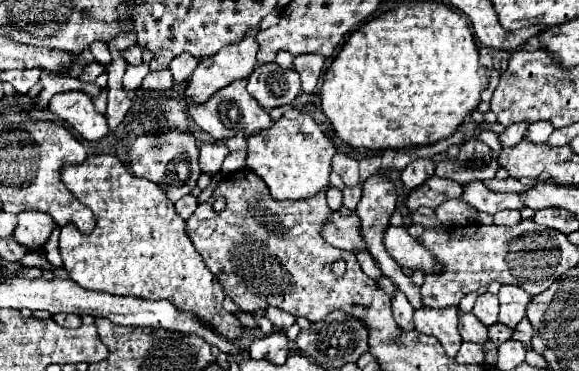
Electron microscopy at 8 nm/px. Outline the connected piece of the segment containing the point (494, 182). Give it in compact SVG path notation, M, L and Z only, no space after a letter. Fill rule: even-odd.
M507 177L507 179L491 179L485 183L491 191L497 191L497 193L522 193L529 190L525 185L519 183L519 179L515 177Z

